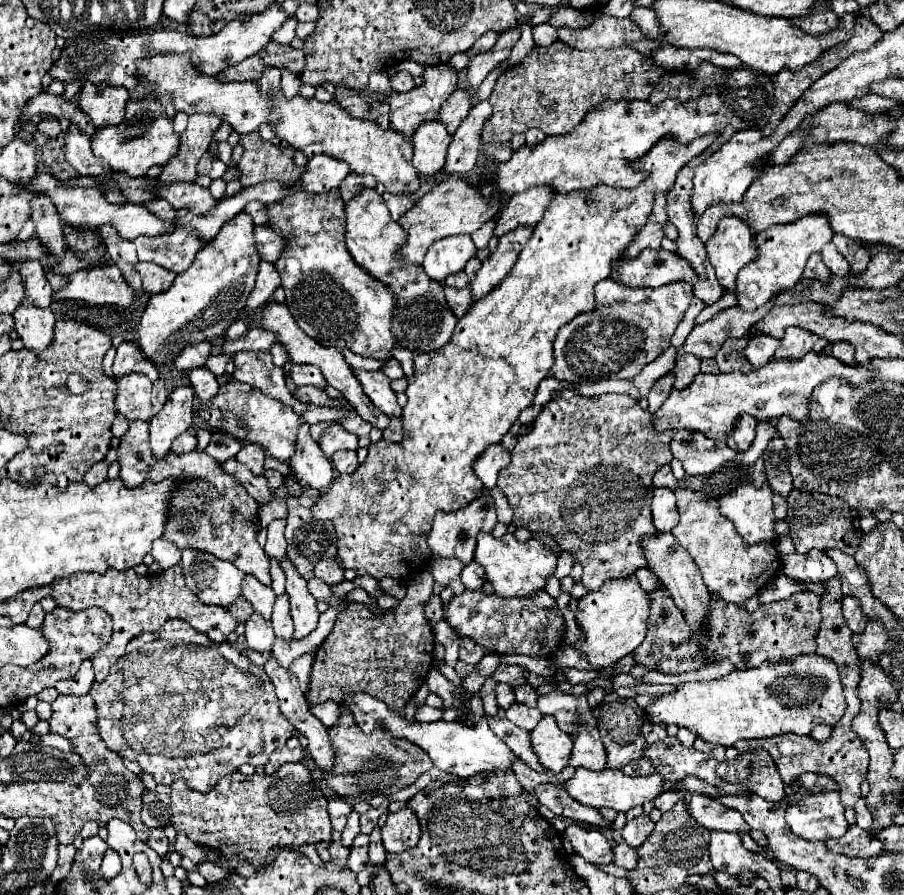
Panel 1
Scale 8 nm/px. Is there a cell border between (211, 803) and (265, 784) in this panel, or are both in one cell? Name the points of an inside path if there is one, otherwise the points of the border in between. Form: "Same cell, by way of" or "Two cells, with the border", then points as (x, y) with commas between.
Same cell, by way of (220, 804), (231, 802)

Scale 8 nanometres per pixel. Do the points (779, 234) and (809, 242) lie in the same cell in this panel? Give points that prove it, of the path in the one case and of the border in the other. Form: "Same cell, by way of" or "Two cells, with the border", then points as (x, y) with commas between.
Same cell, by way of (794, 239)

